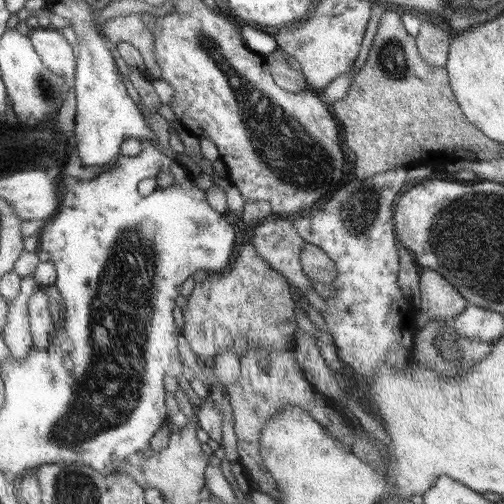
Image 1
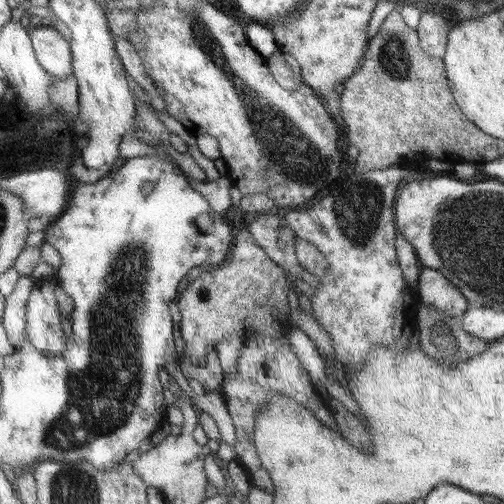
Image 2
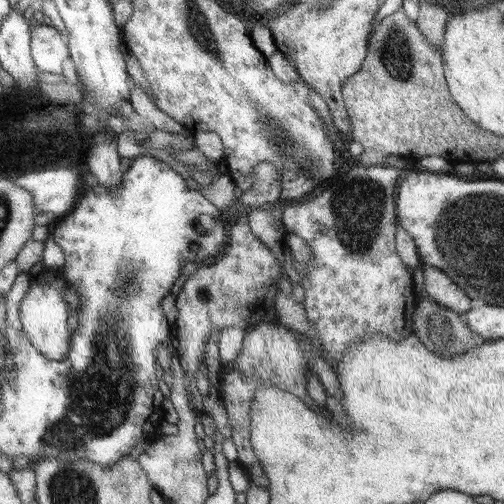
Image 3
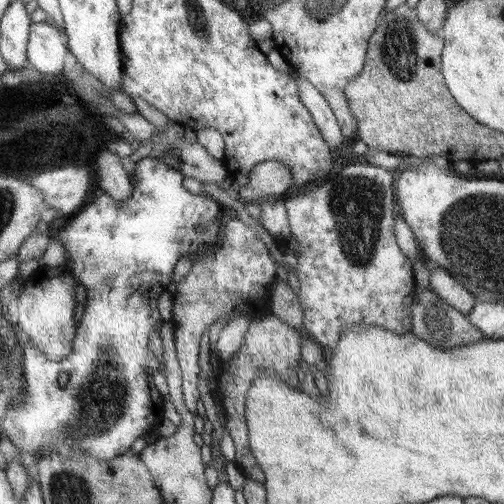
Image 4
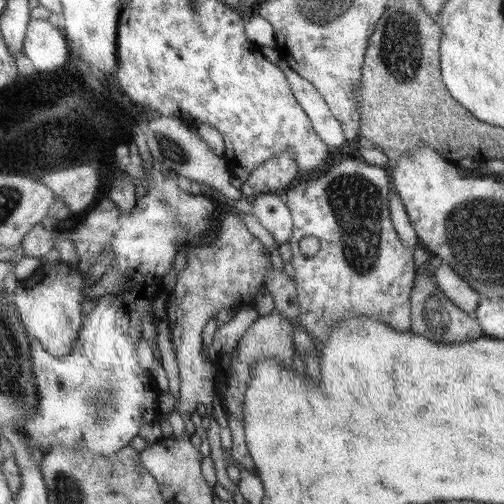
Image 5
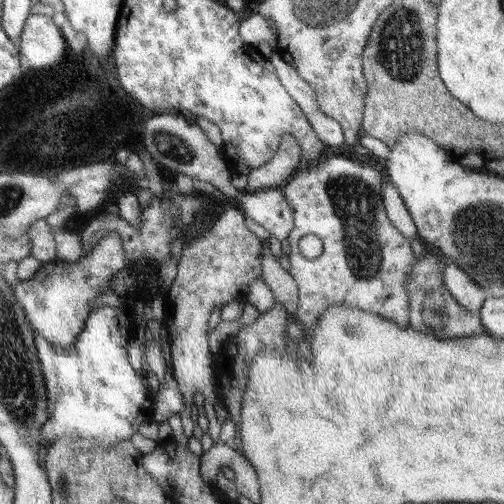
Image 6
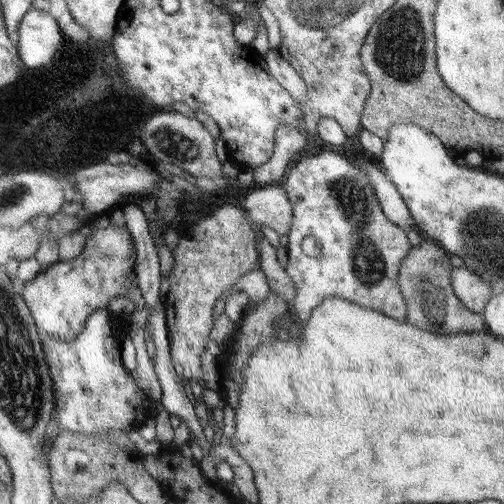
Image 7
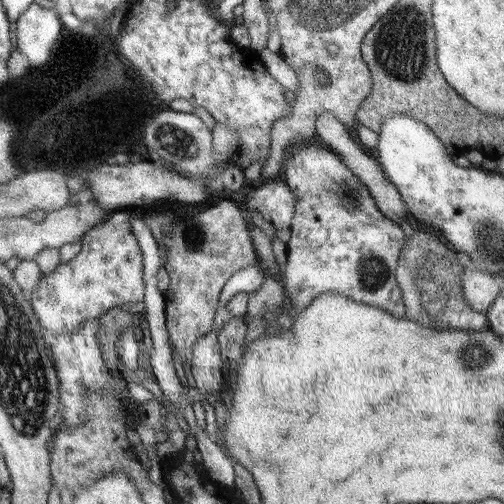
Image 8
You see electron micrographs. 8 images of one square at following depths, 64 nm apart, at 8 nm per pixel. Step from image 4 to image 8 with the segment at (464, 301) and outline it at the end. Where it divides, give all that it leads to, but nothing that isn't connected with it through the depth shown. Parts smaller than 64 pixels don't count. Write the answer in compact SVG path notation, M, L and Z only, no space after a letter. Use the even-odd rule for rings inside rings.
M463 270L461 272L461 294L465 304L479 314L485 314L493 300L499 296L499 288L503 280L495 278L493 274L485 274L479 270Z

